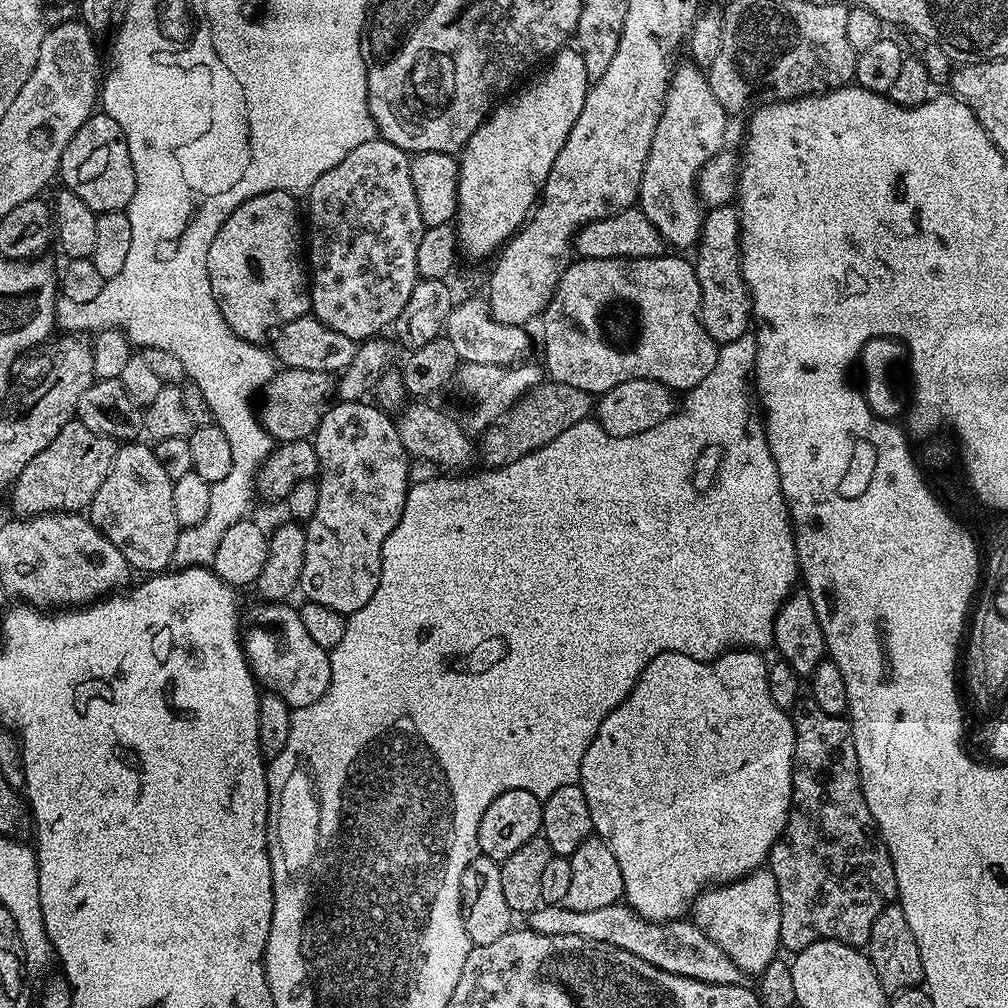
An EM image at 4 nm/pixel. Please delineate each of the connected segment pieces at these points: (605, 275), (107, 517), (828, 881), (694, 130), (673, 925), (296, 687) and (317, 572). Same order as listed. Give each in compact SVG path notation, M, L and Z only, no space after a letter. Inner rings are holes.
M665 254L654 258L634 258L633 260L611 260L610 258L586 260L576 258L569 263L568 268L558 282L556 291L550 298L548 307L542 313L542 321L544 320L544 360L542 359L542 364L547 375L549 372L552 375L549 377L555 383L578 386L578 390L602 394L606 390L618 386L618 382L630 382L634 378L646 378L647 380L662 382L677 393L684 394L687 393L689 388L698 386L698 382L702 382L702 378L706 378L706 374L710 374L710 370L714 370L714 366L718 362L720 349L716 340L710 338L710 334L706 334L706 330L700 321L700 291L698 290L695 263L691 259L683 260L680 257L683 255L672 255L676 256Z
M124 442L117 447L116 457L106 474L106 482L98 486L98 494L94 494L92 503L88 505L86 512L92 524L118 550L122 550L122 558L137 573L159 574L172 564L174 558L174 546L178 546L178 534L181 524L174 518L174 494L172 493L172 480L166 478L166 470L158 462L155 451L141 442Z
M810 698L797 700L790 715L796 731L792 808L780 841L772 847L766 861L778 882L778 898L782 906L780 947L785 953L795 954L819 940L837 940L852 948L863 949L870 938L874 918L897 899L897 894L892 859L862 794L852 726L844 716L826 714L826 710Z
M685 62L680 69L671 73L668 81L668 89L666 90L666 96L664 98L664 109L662 114L658 118L658 126L654 130L654 138L650 142L650 154L646 158L646 166L644 167L644 173L640 179L640 194L638 197L638 207L642 214L646 214L646 218L650 218L650 222L654 224L654 230L658 230L658 234L662 234L665 245L674 247L676 250L684 250L680 248L688 248L688 250L695 249L697 240L700 239L700 228L704 225L704 212L702 211L702 205L696 194L696 176L704 169L706 162L710 162L710 158L714 158L714 154L718 154L724 147L724 135L728 132L728 120L730 121L729 113L724 111L723 106L718 102L718 98L714 98L714 92L710 90L708 85L707 75L701 69L697 68L695 64L691 62Z
M625 903L602 906L599 910L572 911L559 904L541 905L527 915L527 927L548 936L576 936L597 943L606 943L626 950L638 958L672 975L696 979L714 985L751 987L752 978L731 961L720 946L691 921L678 919L652 921L642 918Z
M264 602L261 605L252 616L252 625L249 628L247 625L242 636L244 659L249 668L267 691L278 694L293 710L318 702L332 681L329 649L318 646L318 642L310 638L306 626L302 626L299 611L291 608L291 603Z
M336 402L321 418L314 433L314 443L320 471L318 473L318 506L304 528L306 554L302 562L302 574L298 585L304 591L303 599L318 602L318 606L330 606L330 610L351 614L362 610L378 582L382 578L382 546L390 538L390 530L398 526L404 503L408 497L409 455L402 446L402 438L396 429L396 420L375 403Z

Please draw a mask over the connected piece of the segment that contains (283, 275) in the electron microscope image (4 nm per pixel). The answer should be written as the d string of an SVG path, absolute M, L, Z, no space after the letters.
M263 192L246 202L242 202L242 206L238 206L230 214L230 218L226 218L226 222L218 230L218 234L214 234L214 242L210 242L210 250L206 254L206 270L210 278L210 290L218 302L218 310L222 314L222 318L226 318L230 330L234 330L234 334L238 334L238 338L251 344L263 345L264 339L268 335L269 339L282 325L290 323L299 316L309 315L312 310L310 276L306 271L306 252L302 247L302 216L301 213L300 216L296 213L296 204L298 204L297 197L291 196L288 192Z

